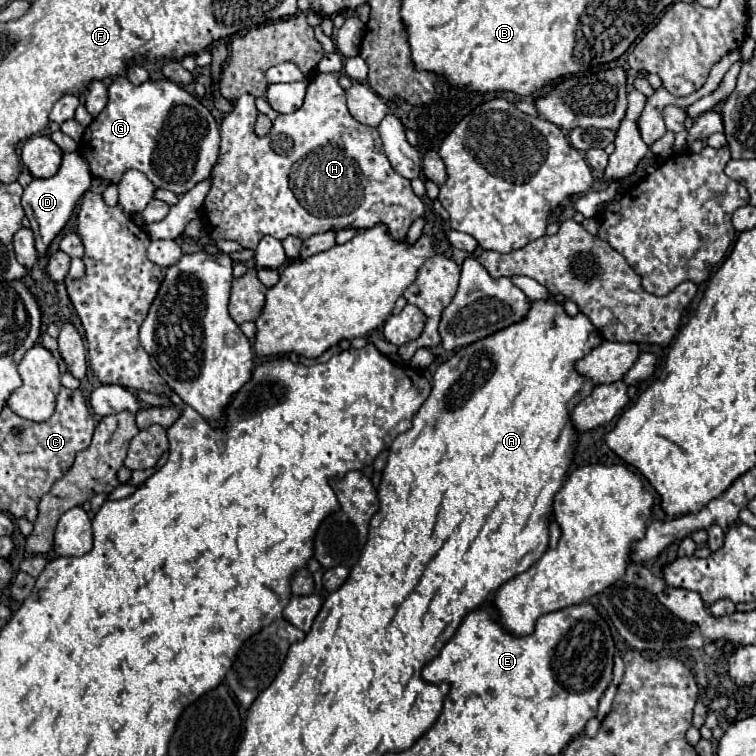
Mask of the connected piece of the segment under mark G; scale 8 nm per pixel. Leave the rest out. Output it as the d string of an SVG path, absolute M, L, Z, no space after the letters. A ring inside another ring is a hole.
M117 76L109 86L109 102L105 110L89 126L87 142L95 154L95 160L87 160L93 176L117 184L125 170L135 168L143 172L155 186L167 188L177 196L189 192L197 182L209 178L219 156L219 130L215 118L197 98L187 94L171 80L147 80L135 86L125 76Z

